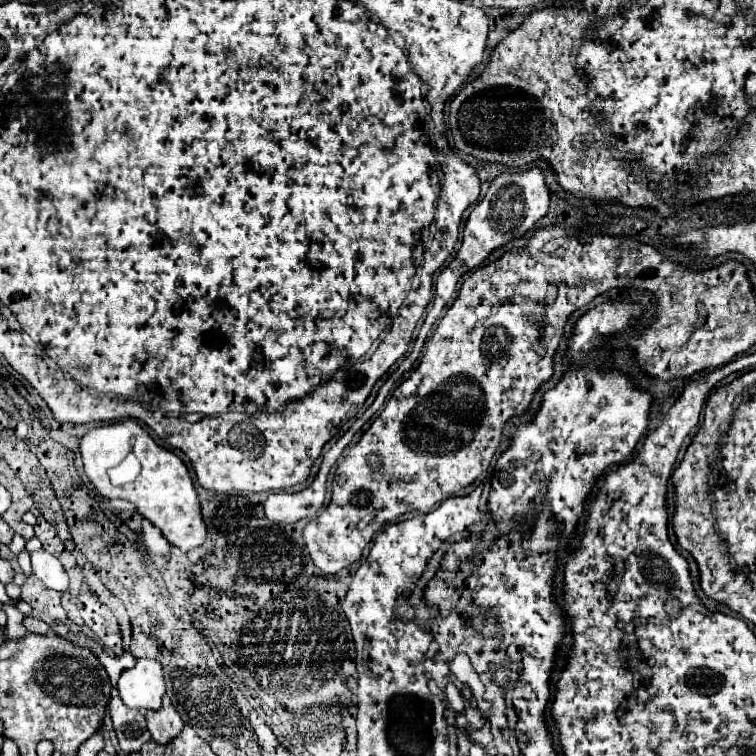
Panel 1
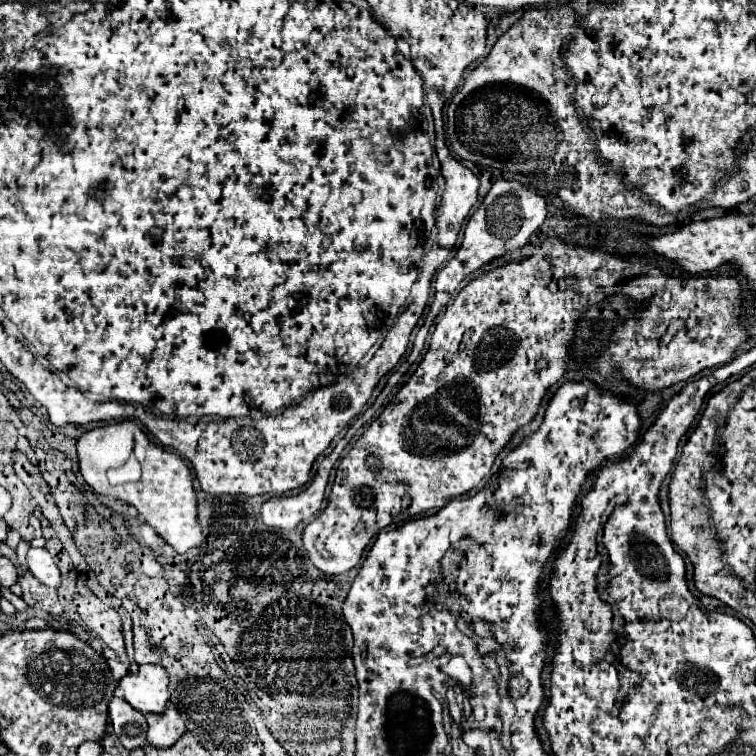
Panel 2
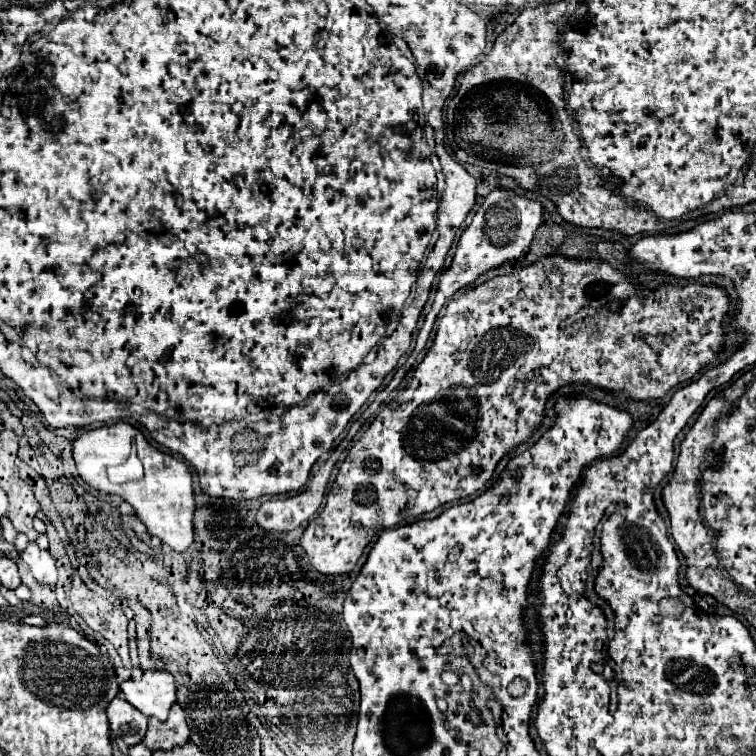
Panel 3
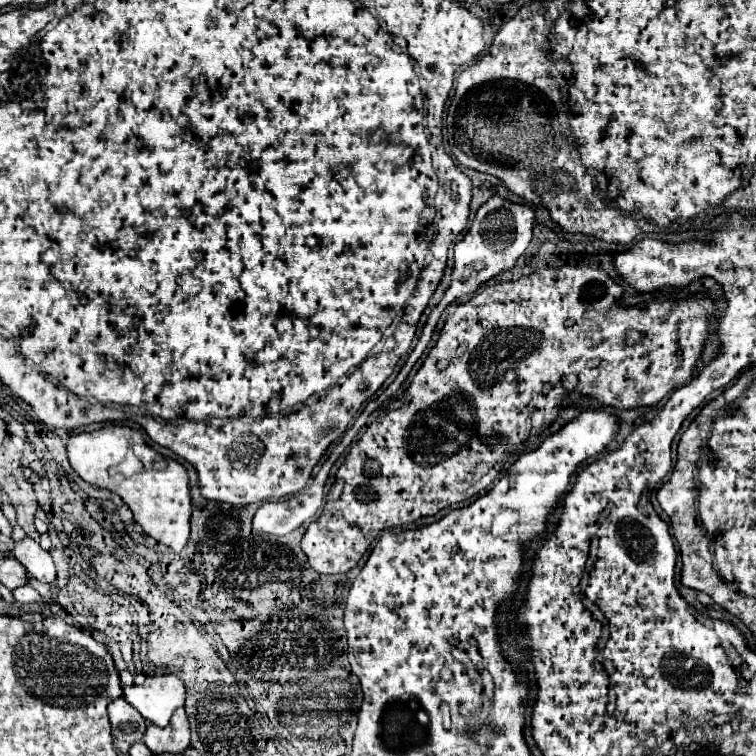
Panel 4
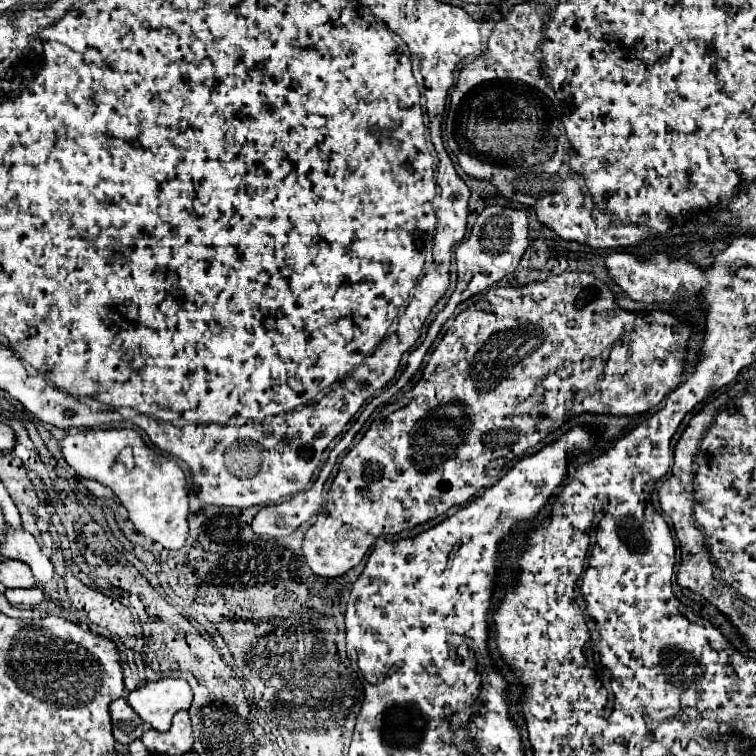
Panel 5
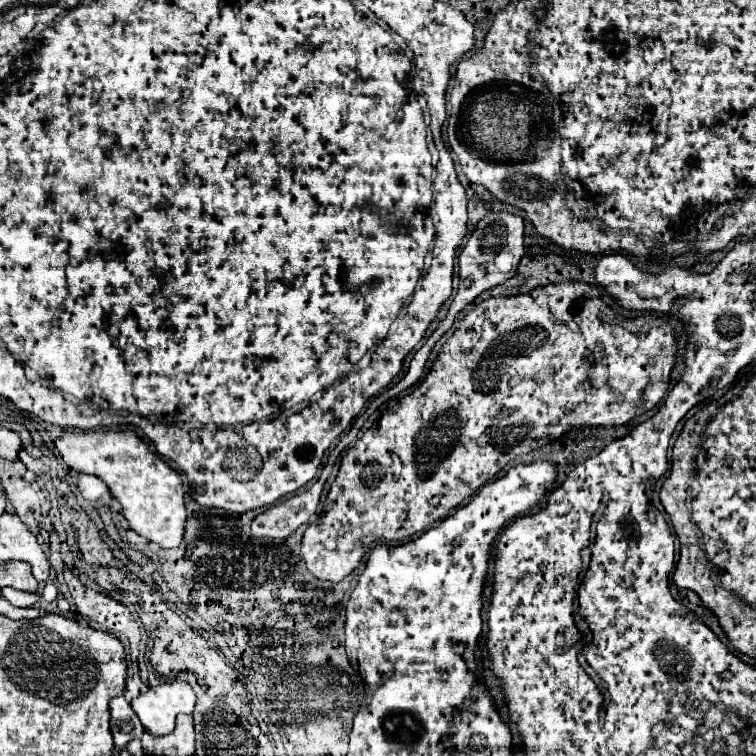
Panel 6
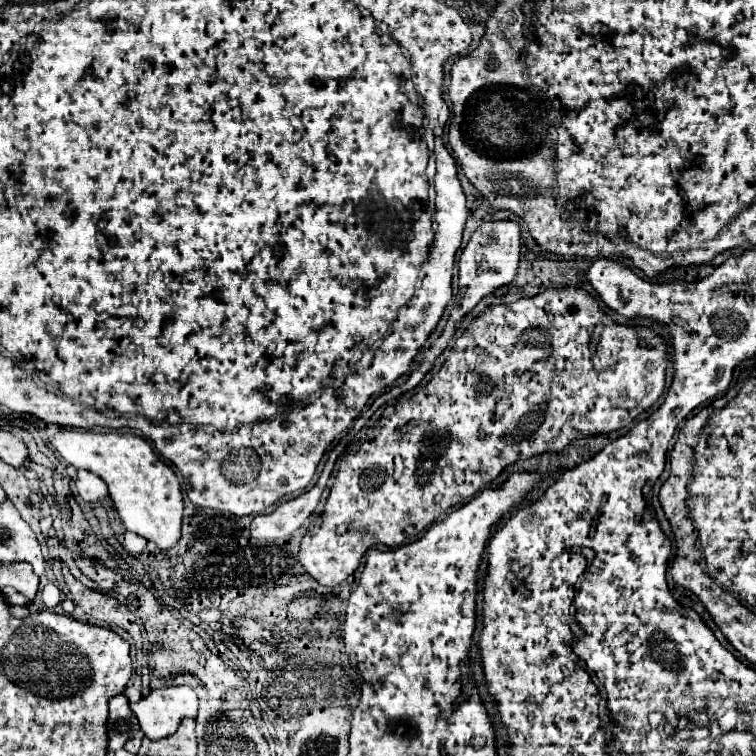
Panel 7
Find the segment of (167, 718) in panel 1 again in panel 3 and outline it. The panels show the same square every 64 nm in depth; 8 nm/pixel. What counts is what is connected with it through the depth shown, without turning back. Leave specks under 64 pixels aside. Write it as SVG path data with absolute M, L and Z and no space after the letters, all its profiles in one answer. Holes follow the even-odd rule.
M174 704L168 716L168 722L158 722L156 718L148 720L148 732L144 744L150 750L172 750L184 746L190 740L190 728L184 720L184 710Z

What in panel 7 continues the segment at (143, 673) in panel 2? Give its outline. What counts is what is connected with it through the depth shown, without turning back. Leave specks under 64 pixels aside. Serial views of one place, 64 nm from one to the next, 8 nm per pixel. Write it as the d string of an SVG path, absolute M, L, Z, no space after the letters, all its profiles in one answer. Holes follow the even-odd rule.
M170 686L152 690L146 698L132 704L142 732L150 740L172 736L184 718L196 718L198 698L190 686Z

